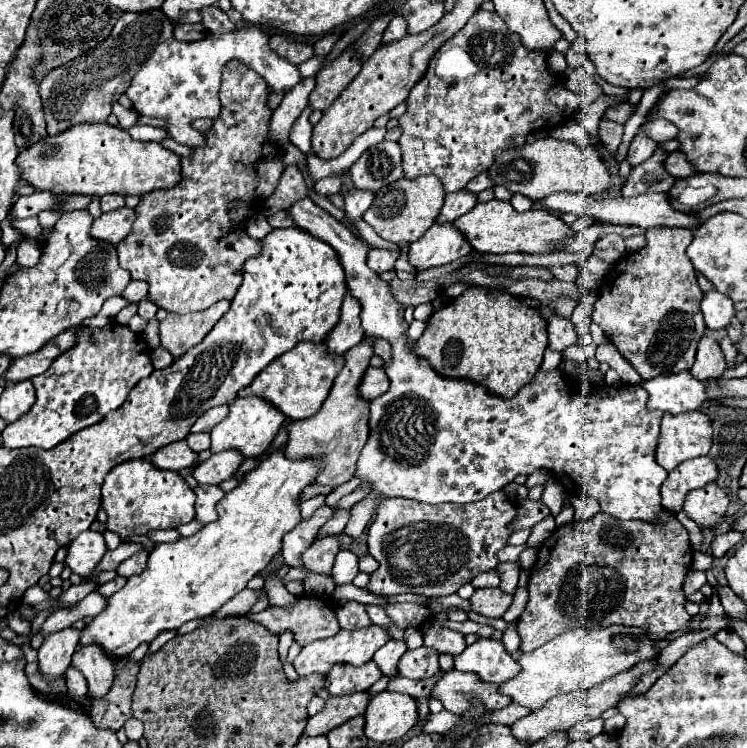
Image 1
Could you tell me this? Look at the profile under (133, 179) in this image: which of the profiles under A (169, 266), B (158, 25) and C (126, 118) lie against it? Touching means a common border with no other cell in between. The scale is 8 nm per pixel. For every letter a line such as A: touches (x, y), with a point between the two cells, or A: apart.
A: touches (172, 186)
B: touches (74, 126)
C: touches (122, 128)

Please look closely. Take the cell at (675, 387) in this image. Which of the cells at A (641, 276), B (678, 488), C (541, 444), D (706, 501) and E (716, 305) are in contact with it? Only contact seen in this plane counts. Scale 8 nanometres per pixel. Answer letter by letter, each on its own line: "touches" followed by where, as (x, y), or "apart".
A: touches (666, 375)
B: apart
C: touches (647, 401)
D: apart
E: apart

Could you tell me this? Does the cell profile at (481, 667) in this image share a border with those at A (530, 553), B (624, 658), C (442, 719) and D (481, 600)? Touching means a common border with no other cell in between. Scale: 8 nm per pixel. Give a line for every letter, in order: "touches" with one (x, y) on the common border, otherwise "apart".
A: apart
B: touches (517, 673)
C: apart
D: apart

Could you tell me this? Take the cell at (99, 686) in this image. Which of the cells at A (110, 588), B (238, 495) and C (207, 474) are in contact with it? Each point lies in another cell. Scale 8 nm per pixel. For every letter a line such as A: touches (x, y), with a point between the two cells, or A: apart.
A: apart
B: touches (99, 646)
C: apart

